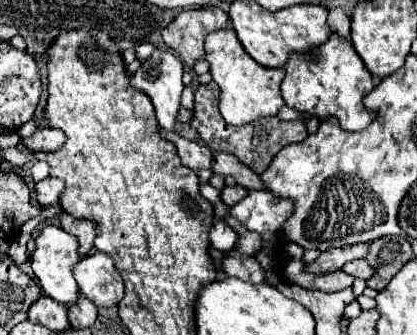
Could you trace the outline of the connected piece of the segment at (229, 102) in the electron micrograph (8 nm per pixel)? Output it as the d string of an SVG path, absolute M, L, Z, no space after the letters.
M223 29L207 35L205 53L207 53L205 59L211 65L209 71L213 75L213 81L221 89L219 111L229 125L245 125L259 117L275 117L281 111L281 107L285 107L285 101L279 93L279 85L285 77L285 69L283 67L269 69L263 65L257 65L257 61L253 61L253 57L245 53L233 29Z

